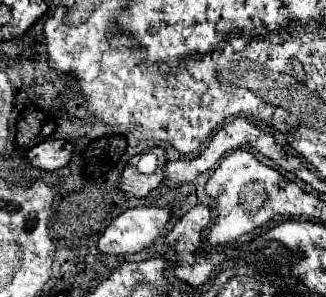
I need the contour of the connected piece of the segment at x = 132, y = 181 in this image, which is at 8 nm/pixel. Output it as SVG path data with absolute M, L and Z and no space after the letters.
M150 147L148 151L158 157L158 169L152 175L144 175L138 171L136 159L130 159L130 163L126 165L122 179L120 179L120 189L128 197L146 197L152 189L156 189L164 181L164 167L168 163L164 147Z

